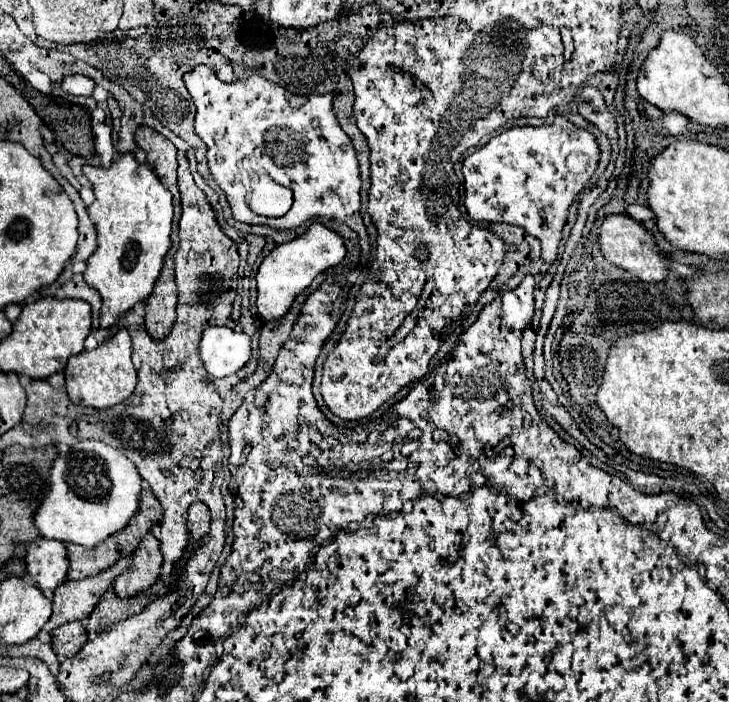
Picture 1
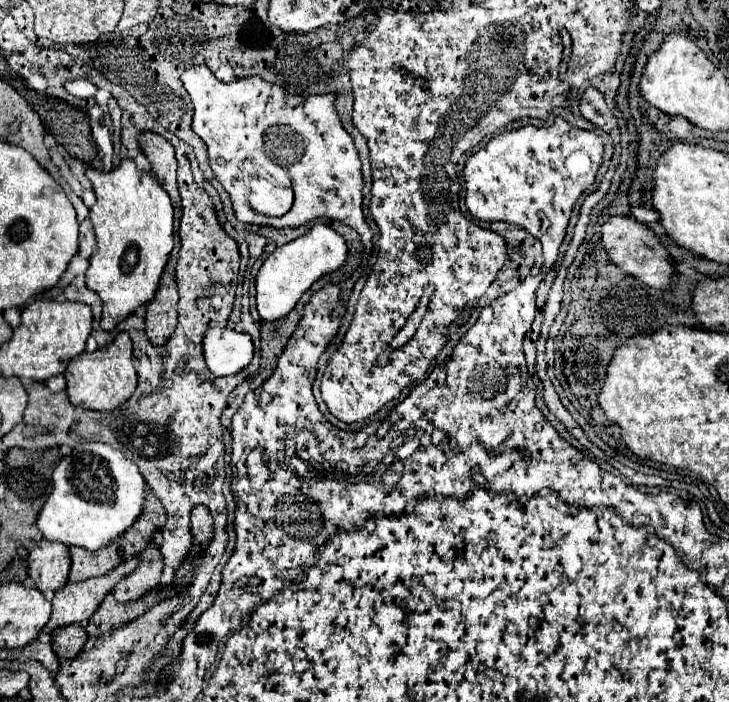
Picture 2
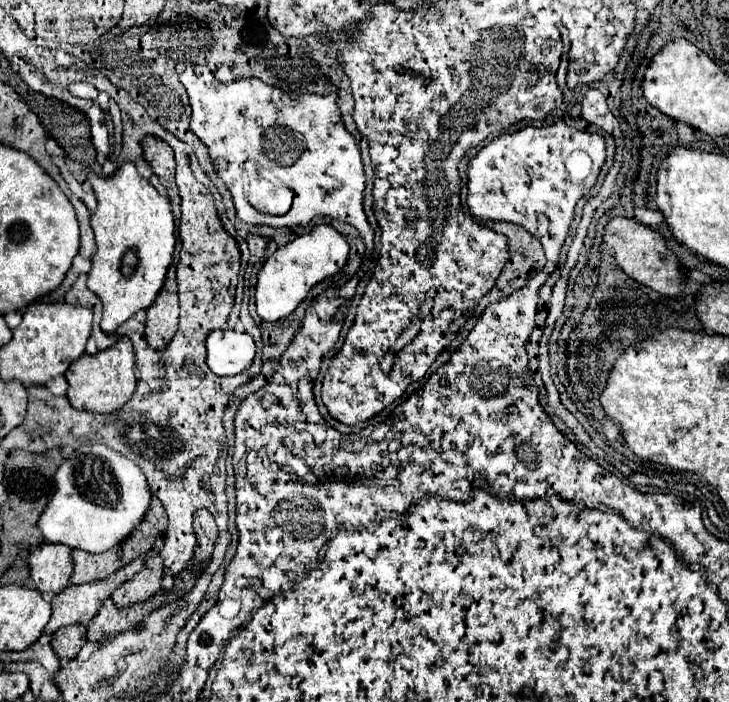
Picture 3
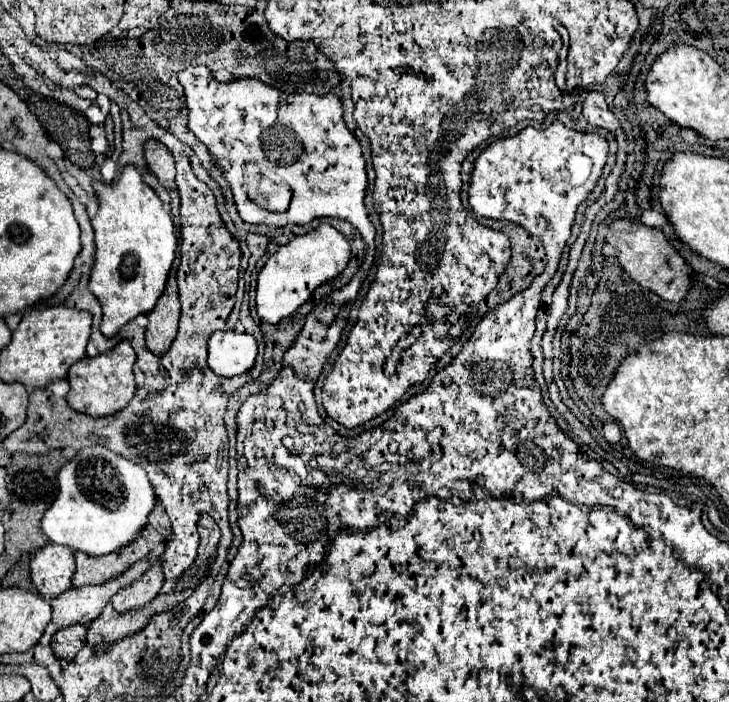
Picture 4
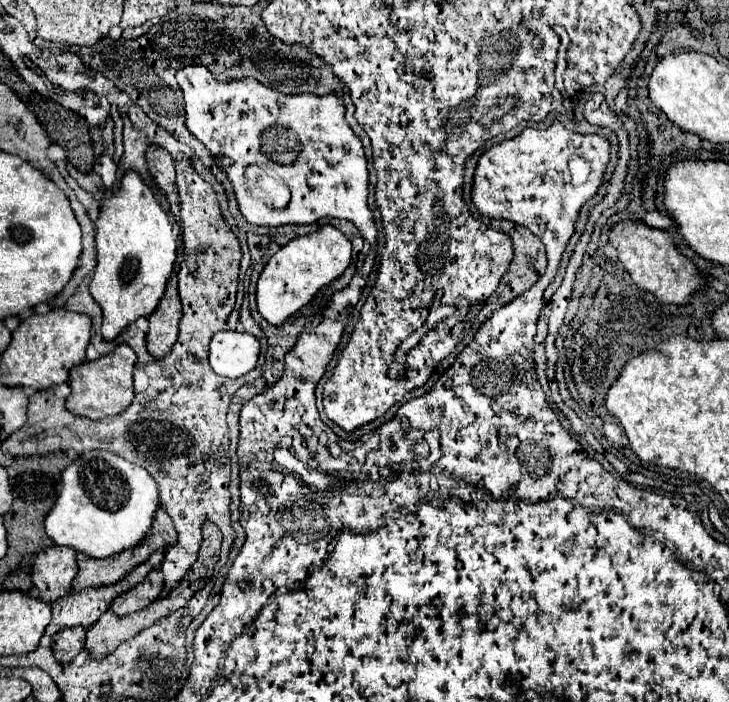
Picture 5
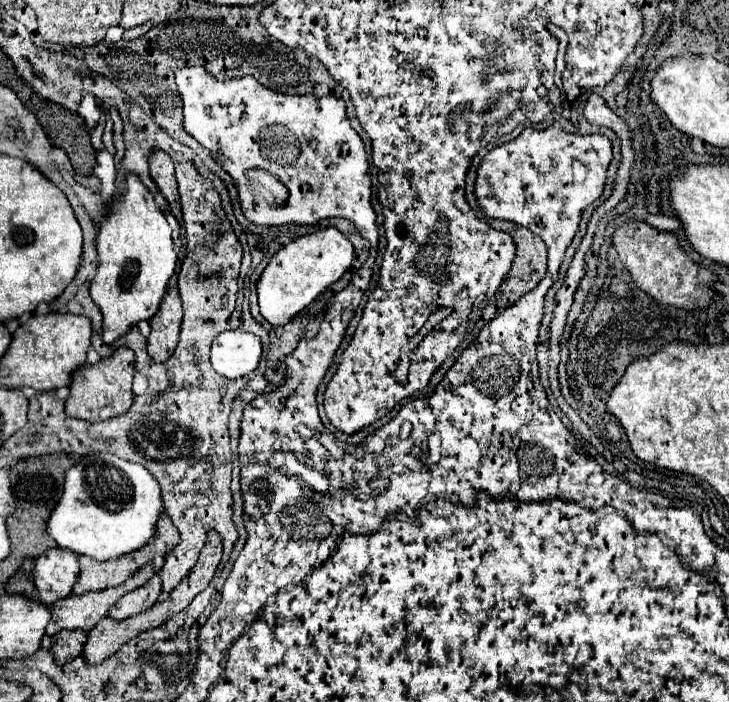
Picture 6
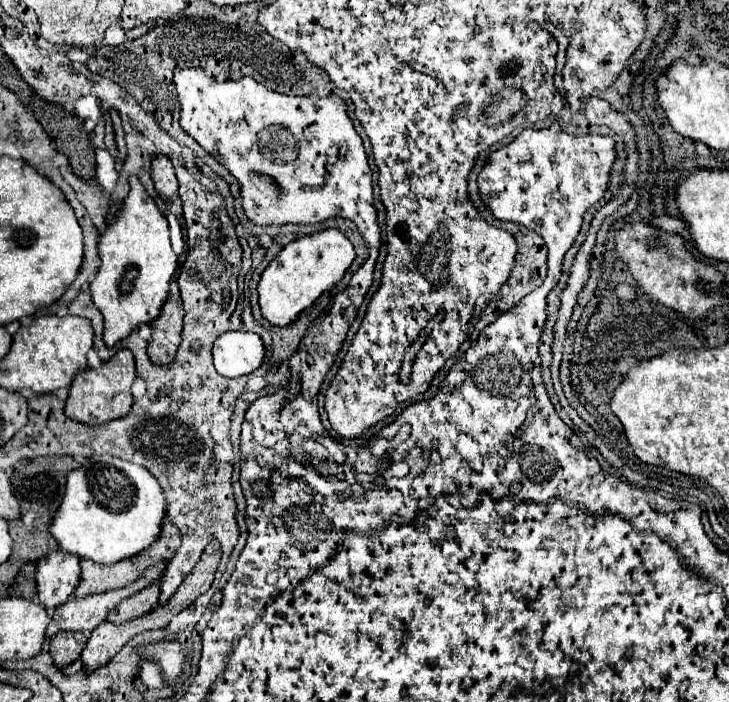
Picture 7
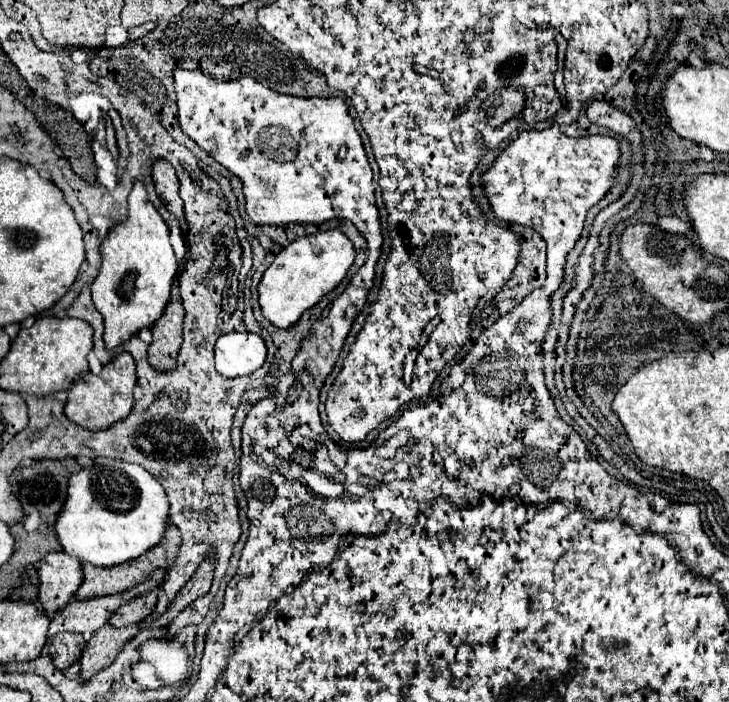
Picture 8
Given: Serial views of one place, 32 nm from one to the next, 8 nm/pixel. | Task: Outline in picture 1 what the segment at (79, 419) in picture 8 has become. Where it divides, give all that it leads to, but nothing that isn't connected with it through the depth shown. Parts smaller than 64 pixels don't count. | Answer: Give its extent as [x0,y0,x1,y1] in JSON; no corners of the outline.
[64,328,136,408]

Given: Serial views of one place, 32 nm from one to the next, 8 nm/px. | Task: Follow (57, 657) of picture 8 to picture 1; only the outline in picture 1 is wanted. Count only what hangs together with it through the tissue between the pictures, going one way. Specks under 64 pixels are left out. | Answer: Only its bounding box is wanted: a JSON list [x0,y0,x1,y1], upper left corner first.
[52,620,88,656]

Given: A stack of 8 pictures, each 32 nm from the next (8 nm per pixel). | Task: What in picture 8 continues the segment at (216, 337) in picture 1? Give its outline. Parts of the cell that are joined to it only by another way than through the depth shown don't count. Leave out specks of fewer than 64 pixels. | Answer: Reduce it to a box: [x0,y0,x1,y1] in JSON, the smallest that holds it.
[216,332,266,378]

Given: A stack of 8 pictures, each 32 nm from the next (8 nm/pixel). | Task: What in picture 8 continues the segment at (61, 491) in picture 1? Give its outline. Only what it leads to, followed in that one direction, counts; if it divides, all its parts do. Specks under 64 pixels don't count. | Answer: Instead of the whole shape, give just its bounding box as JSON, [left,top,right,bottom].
[54,456,168,566]

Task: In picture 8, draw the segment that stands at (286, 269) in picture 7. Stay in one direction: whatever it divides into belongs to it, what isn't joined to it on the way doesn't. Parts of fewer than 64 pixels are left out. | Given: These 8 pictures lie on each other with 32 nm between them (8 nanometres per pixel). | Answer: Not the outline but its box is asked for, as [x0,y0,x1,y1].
[258,228,354,328]

